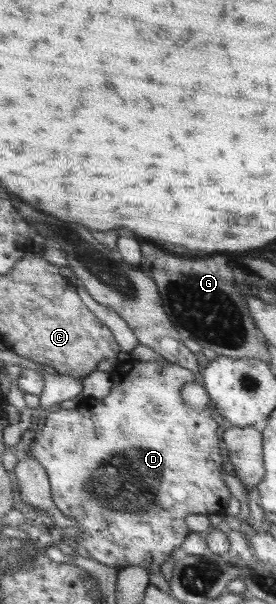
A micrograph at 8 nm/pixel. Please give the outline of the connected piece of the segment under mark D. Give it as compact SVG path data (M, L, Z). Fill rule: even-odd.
M131 360L127 363L121 363L110 372L110 380L112 388L110 394L105 398L95 399L93 397L86 398L81 401L76 409L65 410L58 407L50 413L46 420L46 426L40 430L29 448L29 455L33 459L39 460L39 464L44 468L48 474L48 481L51 484L52 499L55 507L68 518L77 521L77 528L81 532L80 537L75 537L69 542L75 540L74 545L77 543L83 546L89 556L93 560L97 560L105 566L113 566L119 568L129 566L144 566L149 574L157 574L160 572L161 566L167 562L169 552L173 552L177 546L181 546L185 540L183 536L183 518L189 515L211 515L223 514L229 502L229 487L224 481L225 468L223 468L223 458L219 452L219 438L217 438L217 428L219 424L213 420L213 412L206 408L203 411L197 411L187 406L187 403L181 399L181 388L187 382L199 382L199 375L193 371L188 370L187 367L182 367L173 363L163 364L157 361L135 361ZM171 528L175 530L173 534L165 534L165 530Z

